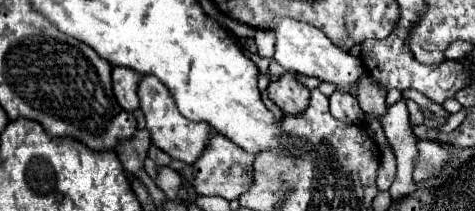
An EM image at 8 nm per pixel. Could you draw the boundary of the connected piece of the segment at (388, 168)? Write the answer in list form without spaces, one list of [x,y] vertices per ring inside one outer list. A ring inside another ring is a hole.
[[[383,150],[383,158],[381,158],[381,166],[379,166],[379,176],[377,176],[377,188],[381,192],[389,190],[389,186],[395,180],[395,172],[397,172],[395,156],[389,150]]]

